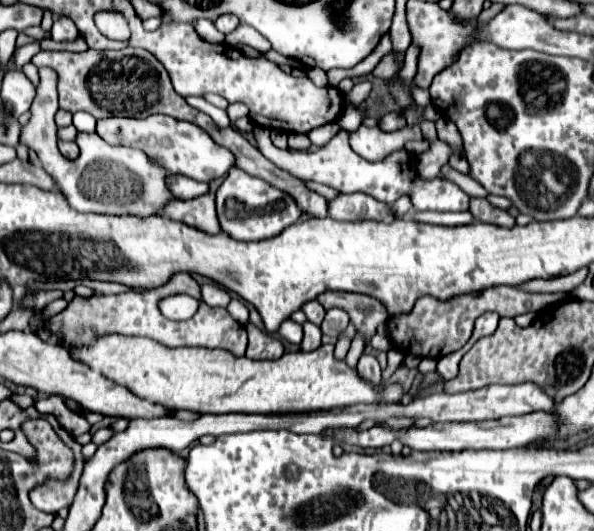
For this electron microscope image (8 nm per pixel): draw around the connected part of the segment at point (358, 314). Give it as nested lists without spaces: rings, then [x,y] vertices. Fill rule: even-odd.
[[[323,292],[319,296],[323,308],[341,308],[345,310],[359,336],[363,336],[365,346],[375,336],[377,326],[387,322],[387,308],[373,296],[355,294],[355,292]]]

